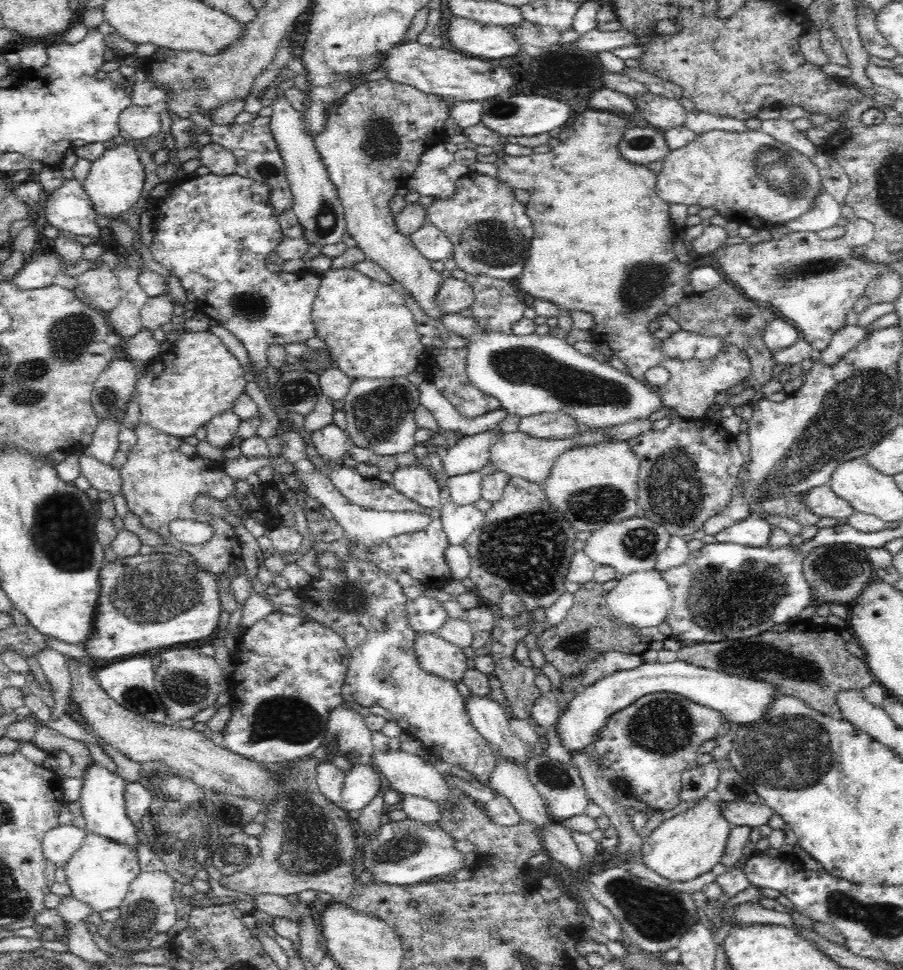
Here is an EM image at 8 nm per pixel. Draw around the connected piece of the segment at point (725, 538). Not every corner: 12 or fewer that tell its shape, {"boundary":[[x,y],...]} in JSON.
{"boundary":[[750,514],[717,542],[769,548],[776,525]]}

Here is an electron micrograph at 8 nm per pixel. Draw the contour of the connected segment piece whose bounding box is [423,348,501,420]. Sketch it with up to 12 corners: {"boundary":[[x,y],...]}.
{"boundary":[[465,348],[428,350],[423,364],[454,410],[476,420],[501,402],[465,375]]}

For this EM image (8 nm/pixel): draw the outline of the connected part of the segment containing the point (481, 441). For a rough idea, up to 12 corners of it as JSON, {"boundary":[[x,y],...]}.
{"boundary":[[467,434],[441,453],[442,474],[456,478],[488,464],[492,435]]}

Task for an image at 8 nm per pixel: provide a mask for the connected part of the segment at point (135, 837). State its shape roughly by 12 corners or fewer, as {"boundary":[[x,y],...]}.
{"boundary":[[94,762],[80,796],[85,830],[138,852],[125,786]]}

